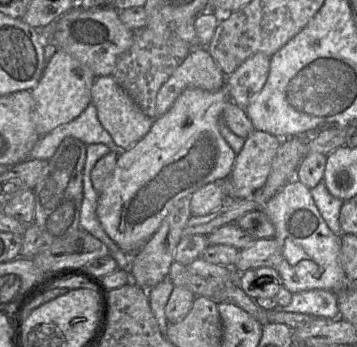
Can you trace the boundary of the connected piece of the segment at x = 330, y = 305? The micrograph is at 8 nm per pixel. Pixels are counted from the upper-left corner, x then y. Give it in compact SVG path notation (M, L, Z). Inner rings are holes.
M324 289L294 293L291 302L279 308L284 312L310 314L328 319L339 317L337 294Z

